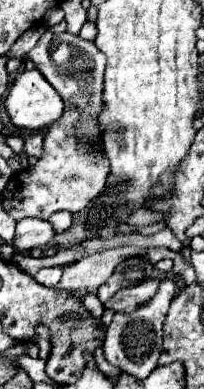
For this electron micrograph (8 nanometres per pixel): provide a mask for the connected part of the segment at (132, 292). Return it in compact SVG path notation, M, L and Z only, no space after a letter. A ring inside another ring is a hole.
M150 279L144 283L138 283L134 287L126 287L126 289L118 289L118 293L114 293L114 297L110 301L104 303L104 309L112 309L112 311L122 311L122 313L132 313L136 309L136 305L148 301L156 289L158 289L158 279Z

